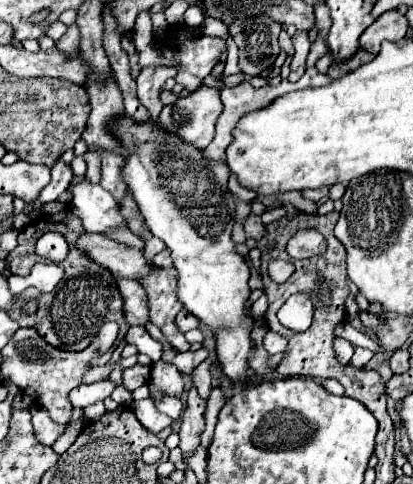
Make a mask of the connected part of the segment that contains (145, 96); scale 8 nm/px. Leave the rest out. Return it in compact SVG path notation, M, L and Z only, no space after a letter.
M144 66L138 76L138 100L148 108L152 118L158 118L162 112L160 92L164 86L164 78L172 78L176 74L176 68L172 66Z

